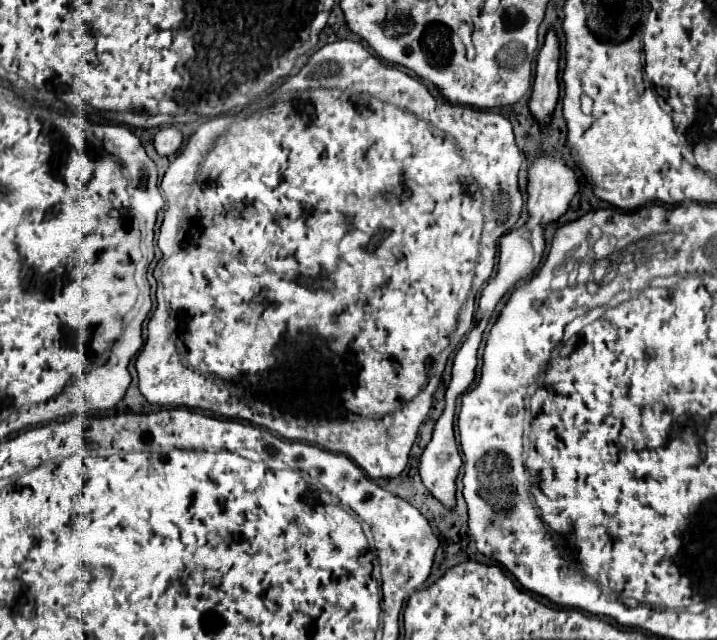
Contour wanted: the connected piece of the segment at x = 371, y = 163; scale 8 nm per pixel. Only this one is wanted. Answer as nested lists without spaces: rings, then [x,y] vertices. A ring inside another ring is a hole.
[[[364,38],[363,45],[368,47],[364,48],[360,42],[340,40],[340,42],[334,42],[334,44],[326,44],[326,46],[322,46],[318,52],[314,52],[314,54],[310,56],[308,64],[306,64],[296,76],[288,78],[288,80],[280,87],[276,88],[274,92],[270,92],[270,94],[266,96],[268,100],[258,100],[258,102],[250,104],[246,110],[242,110],[242,112],[238,112],[238,114],[232,114],[234,118],[226,114],[226,116],[218,116],[218,118],[214,118],[214,120],[204,122],[204,124],[190,136],[186,148],[182,150],[182,154],[170,164],[168,172],[166,172],[164,178],[162,178],[162,192],[164,192],[164,200],[166,200],[164,222],[162,222],[162,226],[160,226],[160,236],[158,236],[158,246],[160,246],[160,250],[162,250],[162,258],[158,261],[153,273],[157,281],[156,301],[158,303],[158,308],[156,308],[156,312],[152,314],[152,318],[150,318],[150,322],[148,322],[148,338],[146,338],[144,350],[142,350],[142,352],[138,354],[138,358],[136,358],[136,370],[138,370],[138,378],[140,378],[140,392],[142,392],[142,396],[148,400],[148,404],[152,404],[152,406],[202,408],[202,410],[216,412],[216,414],[220,414],[220,416],[224,416],[224,418],[232,418],[232,420],[248,420],[248,422],[252,422],[252,424],[256,424],[256,426],[268,428],[270,432],[278,434],[280,438],[286,438],[286,440],[298,440],[298,442],[308,442],[308,444],[316,444],[316,446],[320,446],[320,448],[324,448],[324,450],[328,450],[328,452],[336,452],[334,453],[334,462],[340,462],[340,456],[345,456],[342,454],[346,454],[346,456],[348,456],[352,462],[356,462],[356,464],[358,464],[370,478],[392,478],[392,476],[398,476],[398,474],[406,468],[406,464],[408,464],[410,448],[412,448],[412,444],[414,444],[414,440],[416,440],[416,436],[418,436],[418,428],[420,428],[420,424],[424,422],[424,418],[426,418],[428,412],[430,412],[430,406],[432,406],[432,394],[434,394],[436,386],[440,384],[442,370],[445,369],[448,357],[454,350],[456,350],[456,348],[458,348],[460,340],[462,340],[473,328],[473,313],[475,310],[476,296],[488,283],[488,280],[493,274],[496,244],[500,242],[500,238],[502,238],[502,236],[516,224],[516,220],[520,218],[520,212],[522,212],[522,206],[524,206],[522,194],[520,194],[520,190],[518,190],[518,170],[520,170],[520,162],[522,162],[522,158],[520,158],[518,146],[516,146],[516,142],[514,142],[512,124],[510,124],[510,120],[506,120],[502,114],[492,112],[492,110],[478,110],[478,108],[470,108],[468,104],[454,104],[454,102],[446,102],[446,100],[442,100],[442,98],[436,98],[436,96],[432,96],[432,92],[430,92],[422,82],[416,80],[416,72],[414,72],[414,70],[410,70],[410,68],[406,68],[406,66],[402,66],[402,64],[392,64],[392,62],[384,60],[384,58],[382,58],[382,56],[380,56],[380,54],[378,54],[378,52],[364,40]],[[410,86],[414,88],[412,92],[398,92],[400,88],[402,88],[402,90],[408,90]],[[342,90],[368,92],[368,94],[372,94],[372,96],[380,96],[380,92],[382,92],[382,94],[386,94],[386,96],[380,96],[380,98],[386,98],[386,100],[398,100],[398,98],[394,98],[394,96],[398,94],[398,96],[404,96],[402,100],[398,100],[398,106],[402,106],[402,108],[406,108],[406,110],[410,110],[410,112],[406,112],[406,110],[402,110],[402,108],[396,108],[396,106],[392,106],[392,104],[376,104],[374,110],[370,110],[370,106],[360,104],[360,102],[354,102],[352,96],[346,94],[346,92],[342,92]],[[412,112],[414,112],[416,116],[424,118],[426,122],[420,120],[420,118],[416,118]],[[428,120],[432,120],[432,124],[436,122],[436,126],[438,126],[440,130],[448,132],[448,134],[444,134],[444,132],[436,130],[434,126],[430,126]]]

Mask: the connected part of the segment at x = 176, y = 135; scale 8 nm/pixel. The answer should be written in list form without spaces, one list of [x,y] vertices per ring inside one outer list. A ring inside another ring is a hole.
[[[164,126],[154,136],[154,146],[160,156],[172,156],[182,148],[182,132],[174,126]]]

